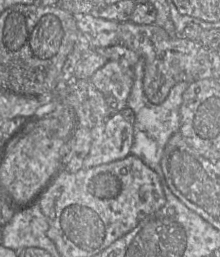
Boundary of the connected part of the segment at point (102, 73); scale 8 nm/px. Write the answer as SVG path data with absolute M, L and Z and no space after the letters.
M108 60L90 78L93 86L104 96L110 109L110 115L127 107L133 80L132 69L111 60Z

